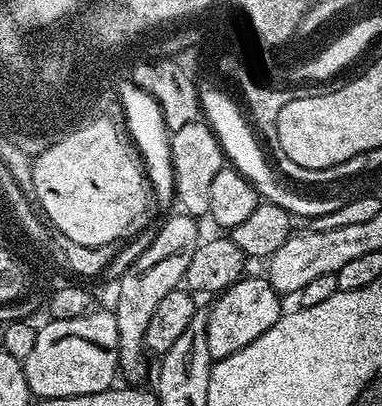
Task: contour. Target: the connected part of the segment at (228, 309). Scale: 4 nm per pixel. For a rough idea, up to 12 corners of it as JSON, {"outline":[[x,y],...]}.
{"outline":[[264,275],[241,277],[206,309],[213,362],[282,316]]}

